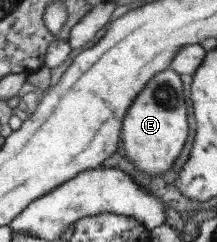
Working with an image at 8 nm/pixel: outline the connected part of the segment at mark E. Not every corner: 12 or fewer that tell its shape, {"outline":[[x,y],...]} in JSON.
{"outline":[[158,74],[125,119],[125,158],[157,177],[189,139],[181,75]]}

